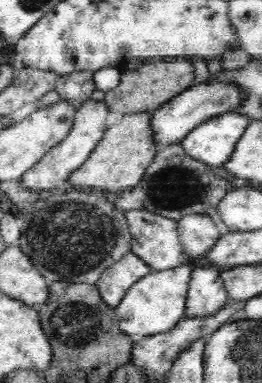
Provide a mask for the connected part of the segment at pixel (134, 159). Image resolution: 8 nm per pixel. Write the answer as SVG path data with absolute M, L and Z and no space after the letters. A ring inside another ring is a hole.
M146 112L124 115L120 124L107 128L102 142L96 146L84 164L77 168L68 179L70 184L93 187L96 191L120 192L122 188L136 186L146 169L155 159L156 139L152 127L153 117Z

